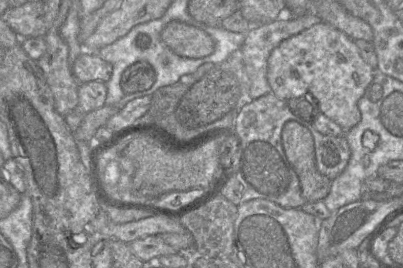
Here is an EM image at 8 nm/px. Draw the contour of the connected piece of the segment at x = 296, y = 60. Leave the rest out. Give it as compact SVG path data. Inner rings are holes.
M322 21L280 42L271 51L267 66L267 80L276 97L285 101L305 98L344 131L361 120L357 103L374 73L375 69L361 57L354 40Z

